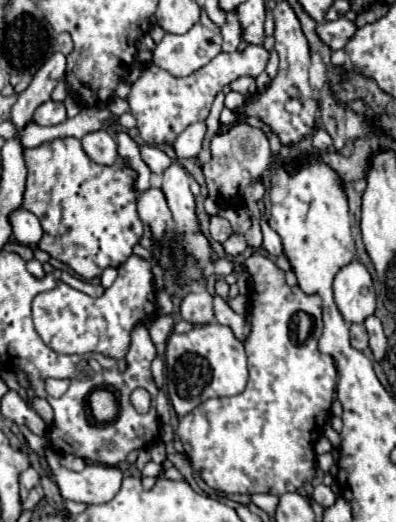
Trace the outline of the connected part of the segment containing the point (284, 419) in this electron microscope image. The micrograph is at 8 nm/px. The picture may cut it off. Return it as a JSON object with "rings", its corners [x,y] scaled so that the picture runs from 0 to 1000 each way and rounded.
{"rings":[[[644,481],[619,496],[624,523],[634,531],[629,546],[629,596],[624,615],[634,638],[619,649],[619,676],[629,695],[629,730],[614,753],[568,764],[523,764],[492,780],[477,795],[452,807],[447,837],[467,856],[467,872],[482,883],[487,902],[543,941],[563,944],[684,944],[715,948],[730,941],[755,941],[775,921],[795,918],[795,845],[816,833],[831,807],[836,768],[851,734],[851,707],[836,680],[816,680],[801,665],[816,607],[811,607],[811,569],[775,565],[750,546],[730,550],[720,523],[699,504]]]}

